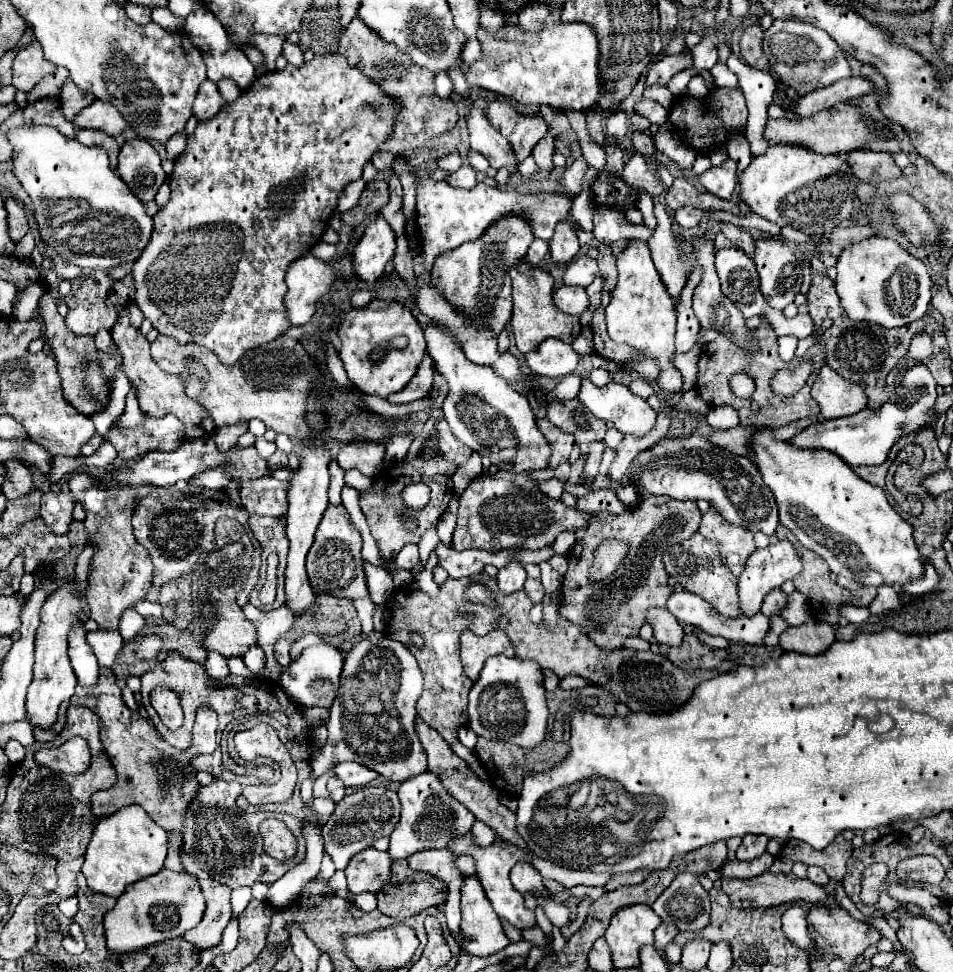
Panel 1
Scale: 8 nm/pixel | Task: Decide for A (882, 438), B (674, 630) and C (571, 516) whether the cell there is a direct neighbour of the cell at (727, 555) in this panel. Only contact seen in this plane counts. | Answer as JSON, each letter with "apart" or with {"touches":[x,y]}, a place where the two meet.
{"A":"apart","B":"apart","C":"apart"}

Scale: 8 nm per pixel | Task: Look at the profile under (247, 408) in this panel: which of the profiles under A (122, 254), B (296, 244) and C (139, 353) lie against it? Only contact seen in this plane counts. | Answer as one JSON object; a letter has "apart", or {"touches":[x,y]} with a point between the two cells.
{"A":"apart","B":{"touches":[212,350]},"C":{"touches":[184,386]}}

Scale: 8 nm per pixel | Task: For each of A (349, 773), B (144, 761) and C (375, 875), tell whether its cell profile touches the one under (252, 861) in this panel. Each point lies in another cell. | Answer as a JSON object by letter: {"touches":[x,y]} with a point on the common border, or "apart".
{"A":"apart","B":{"touches":[187,808]},"C":"apart"}

